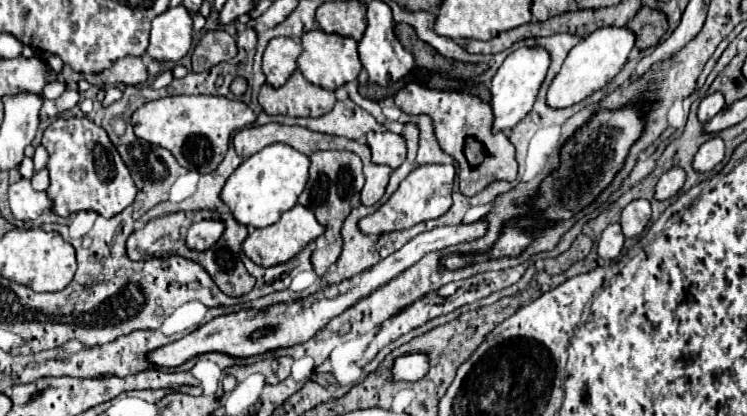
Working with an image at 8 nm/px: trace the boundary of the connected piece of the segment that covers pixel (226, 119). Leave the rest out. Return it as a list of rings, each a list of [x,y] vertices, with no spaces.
[[[179,95],[145,103],[133,113],[131,123],[139,139],[165,147],[181,167],[197,173],[211,173],[223,161],[231,135],[251,125],[255,119],[257,115],[241,101],[213,95]]]

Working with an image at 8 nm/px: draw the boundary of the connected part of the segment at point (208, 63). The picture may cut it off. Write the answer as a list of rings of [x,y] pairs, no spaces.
[[[207,31],[193,51],[193,73],[211,69],[221,61],[229,61],[237,55],[235,39],[227,31]]]

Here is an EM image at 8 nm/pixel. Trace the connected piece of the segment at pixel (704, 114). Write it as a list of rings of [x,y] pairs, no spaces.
[[[711,93],[711,95],[707,95],[707,97],[701,101],[701,105],[699,105],[699,121],[701,121],[701,123],[709,121],[709,119],[715,117],[723,107],[725,107],[725,97],[723,97],[721,93]]]

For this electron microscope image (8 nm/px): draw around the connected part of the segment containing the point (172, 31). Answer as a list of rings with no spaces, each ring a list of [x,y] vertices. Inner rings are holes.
[[[169,7],[153,19],[151,41],[147,53],[157,61],[179,61],[187,55],[193,37],[191,13],[183,7]]]

